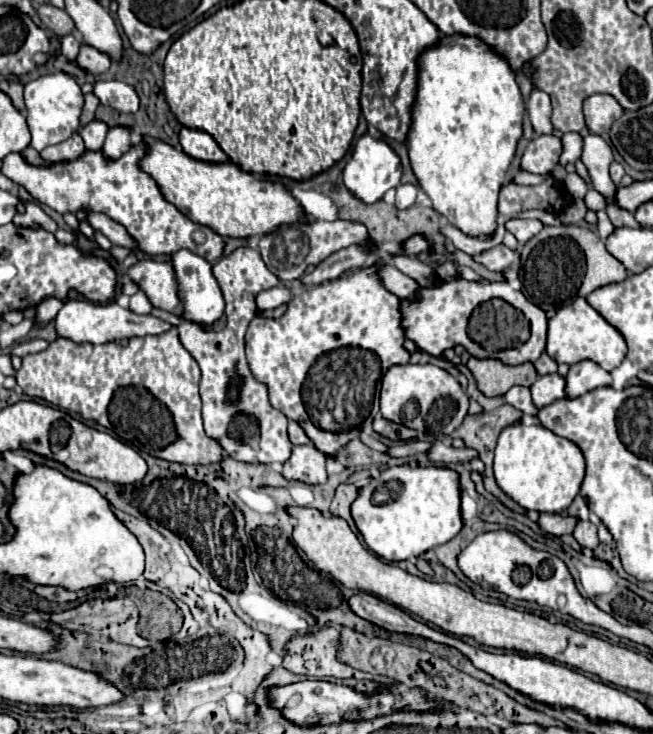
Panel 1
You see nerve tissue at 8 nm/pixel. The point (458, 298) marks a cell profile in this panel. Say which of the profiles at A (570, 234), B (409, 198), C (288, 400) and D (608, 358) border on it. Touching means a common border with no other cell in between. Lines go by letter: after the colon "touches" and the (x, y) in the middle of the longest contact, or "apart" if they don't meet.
A: touches (532, 301)
B: apart
C: touches (401, 320)
D: touches (546, 335)

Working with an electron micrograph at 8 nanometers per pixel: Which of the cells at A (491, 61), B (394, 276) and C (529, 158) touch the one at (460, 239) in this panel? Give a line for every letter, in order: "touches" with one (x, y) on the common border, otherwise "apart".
A: touches (479, 234)
B: apart
C: apart

